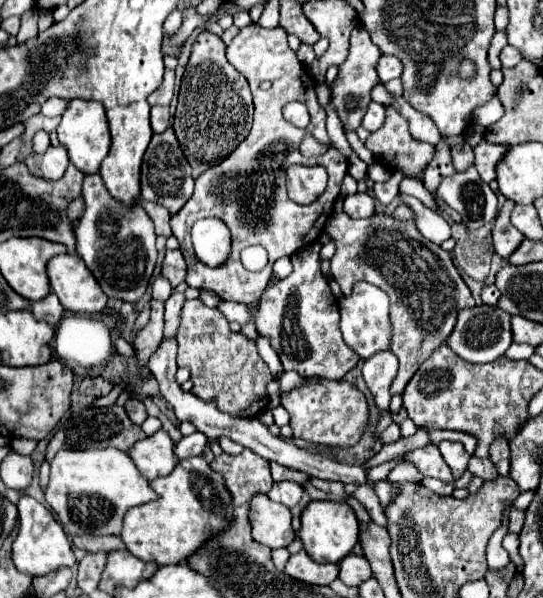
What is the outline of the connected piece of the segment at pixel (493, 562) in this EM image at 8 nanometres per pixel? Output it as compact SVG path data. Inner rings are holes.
M506 506L502 525L493 533L487 545L487 563L490 569L498 570L503 569L510 563L510 558L502 547L502 540L508 531L509 514L511 506Z

